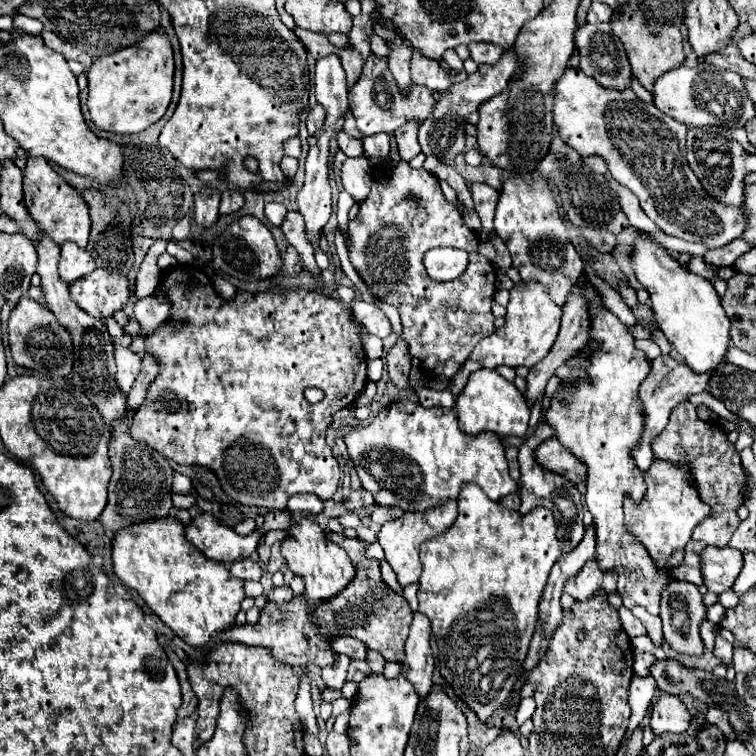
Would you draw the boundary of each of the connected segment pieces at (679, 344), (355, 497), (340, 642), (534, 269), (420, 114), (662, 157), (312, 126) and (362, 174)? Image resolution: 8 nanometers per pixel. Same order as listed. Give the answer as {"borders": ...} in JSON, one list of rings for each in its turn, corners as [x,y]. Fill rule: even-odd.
{"borders":[[[[638,231],[638,239],[632,251],[632,269],[636,279],[650,293],[652,309],[664,337],[672,343],[678,355],[698,373],[716,369],[724,359],[730,343],[730,323],[720,305],[720,297],[710,281],[688,271],[678,259],[674,259],[656,239],[648,233]]],[[[362,487],[352,491],[349,497],[345,500],[345,507],[349,511],[356,511],[356,509],[370,507],[371,505],[374,505],[374,497],[372,493],[366,491]]],[[[340,635],[340,639],[332,639],[332,649],[336,653],[344,653],[350,659],[358,659],[358,661],[364,661],[368,655],[368,647],[364,647],[364,643],[360,643],[358,639],[348,639],[348,635]]],[[[516,175],[510,181],[504,181],[496,207],[494,229],[510,249],[512,265],[520,271],[522,281],[540,281],[550,289],[550,297],[558,305],[564,305],[572,285],[584,271],[584,261],[580,261],[578,251],[570,243],[568,229],[558,213],[548,181],[534,179],[532,175]]],[[[374,53],[368,55],[360,79],[348,91],[348,99],[350,99],[350,111],[358,123],[358,129],[364,135],[394,133],[398,127],[402,127],[408,121],[414,121],[420,125],[424,119],[432,115],[436,105],[432,91],[424,85],[410,85],[408,95],[402,95],[400,89],[396,87],[396,79],[392,79],[388,57],[376,57]]],[[[568,67],[566,68],[564,75],[560,77],[556,84],[555,94],[554,94],[554,127],[556,127],[556,133],[560,135],[560,139],[570,145],[572,149],[576,149],[582,157],[592,157],[592,155],[598,155],[606,161],[608,165],[608,171],[614,175],[614,179],[622,185],[626,185],[640,201],[640,207],[642,211],[666,233],[666,235],[672,235],[672,237],[678,237],[678,239],[684,239],[684,241],[690,241],[690,243],[702,243],[706,245],[708,249],[718,249],[718,247],[724,247],[726,243],[734,241],[736,237],[740,237],[744,233],[744,227],[746,227],[746,221],[748,221],[748,213],[744,209],[744,205],[740,207],[728,207],[724,203],[720,203],[718,199],[714,199],[706,189],[704,185],[700,183],[700,179],[694,175],[694,171],[688,167],[688,161],[686,161],[686,125],[684,123],[678,123],[676,119],[668,119],[668,115],[660,115],[660,111],[656,111],[656,107],[652,103],[644,103],[640,101],[632,89],[612,89],[612,87],[604,87],[600,85],[594,77],[586,77],[582,73],[582,69],[578,67]]],[[[314,105],[308,115],[306,115],[306,127],[308,127],[308,133],[314,135],[324,123],[324,109],[320,105]]],[[[364,157],[346,159],[342,165],[342,185],[344,189],[354,197],[354,201],[360,205],[364,199],[368,199],[370,185],[372,185],[372,169],[370,161]]]]}

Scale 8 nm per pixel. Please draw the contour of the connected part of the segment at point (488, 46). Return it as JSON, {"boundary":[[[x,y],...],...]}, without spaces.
{"boundary":[[[470,43],[470,57],[480,65],[480,63],[496,63],[500,59],[500,55],[504,53],[500,47],[492,45],[492,43]]]}

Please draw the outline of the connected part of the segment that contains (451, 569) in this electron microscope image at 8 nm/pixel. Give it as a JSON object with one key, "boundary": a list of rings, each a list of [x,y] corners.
{"boundary":[[[464,483],[464,487],[460,489],[460,495],[458,495],[458,516],[452,527],[448,527],[444,533],[436,535],[436,539],[428,539],[420,545],[420,561],[424,565],[424,571],[422,571],[422,577],[420,577],[420,589],[418,589],[418,611],[422,611],[430,623],[432,623],[432,633],[436,637],[436,643],[438,643],[438,649],[440,649],[440,655],[438,655],[438,665],[440,665],[440,673],[442,677],[454,687],[454,693],[482,719],[486,721],[494,711],[496,707],[500,707],[512,687],[514,687],[514,681],[516,677],[520,675],[522,671],[522,665],[524,665],[524,659],[526,659],[526,653],[528,653],[528,643],[532,639],[532,633],[534,633],[534,625],[536,625],[536,619],[538,619],[538,603],[540,603],[540,595],[546,587],[546,581],[548,581],[548,575],[550,575],[550,569],[552,565],[558,561],[562,549],[560,549],[562,541],[556,537],[556,519],[552,515],[550,509],[546,507],[534,507],[528,515],[520,515],[518,511],[512,511],[512,509],[506,509],[502,503],[498,501],[492,501],[484,495],[484,491],[476,485],[476,483]]]}

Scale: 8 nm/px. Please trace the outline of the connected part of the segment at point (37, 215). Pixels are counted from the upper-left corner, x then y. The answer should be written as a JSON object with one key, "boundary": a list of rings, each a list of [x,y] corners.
{"boundary":[[[28,157],[24,169],[24,201],[32,219],[44,229],[56,245],[64,241],[76,241],[80,247],[86,247],[90,235],[90,213],[82,195],[68,185],[42,157]]]}

